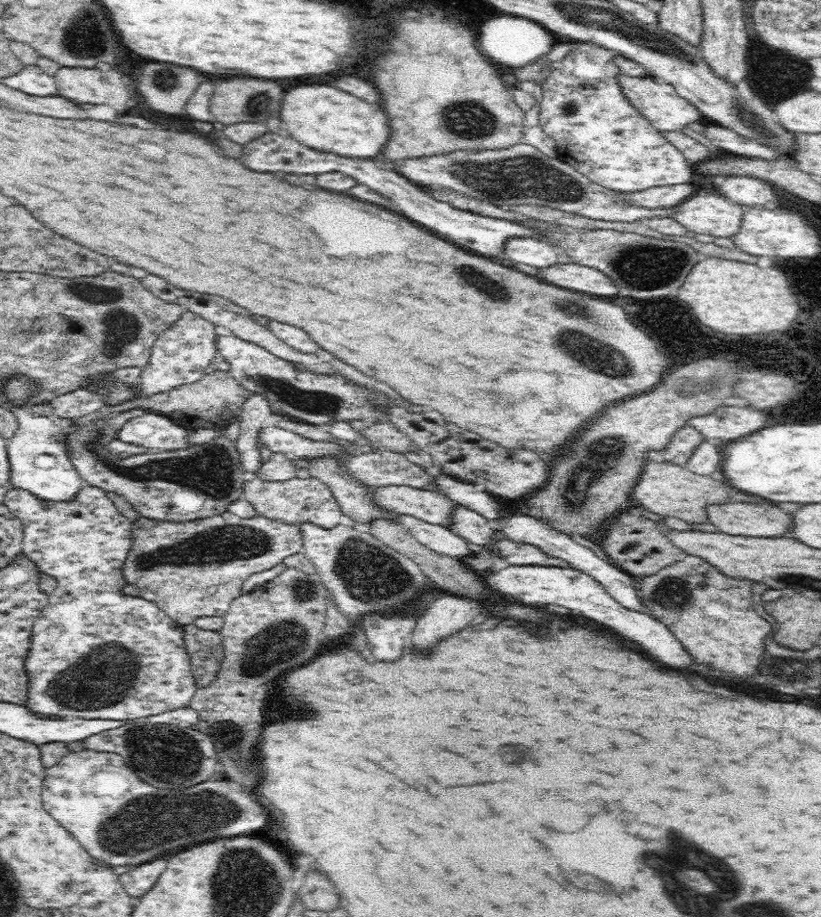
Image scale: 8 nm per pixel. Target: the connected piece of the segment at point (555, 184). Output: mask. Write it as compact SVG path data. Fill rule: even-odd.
M521 141L500 150L452 150L444 154L420 155L392 162L392 171L420 187L439 186L462 192L480 201L505 208L510 205L548 206L596 220L633 222L653 216L672 217L674 208L644 211L616 205L615 191L592 182L557 157L549 157Z

